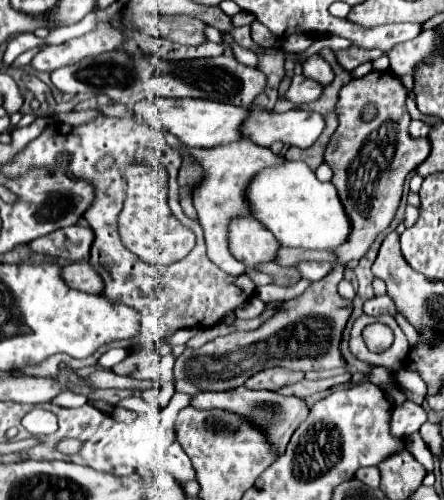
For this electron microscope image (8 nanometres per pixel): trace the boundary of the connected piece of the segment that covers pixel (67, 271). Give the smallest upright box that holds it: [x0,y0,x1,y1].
[63,261,105,295]

